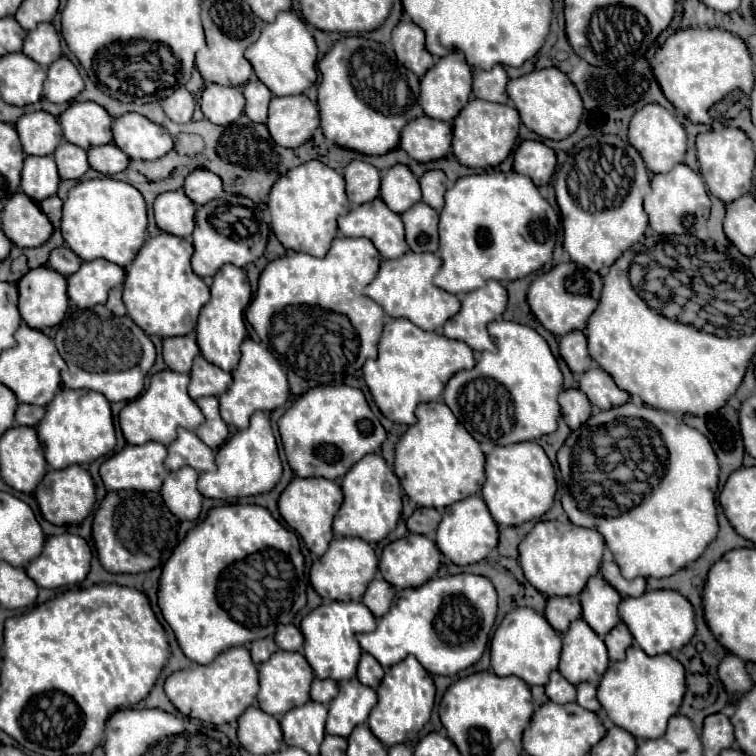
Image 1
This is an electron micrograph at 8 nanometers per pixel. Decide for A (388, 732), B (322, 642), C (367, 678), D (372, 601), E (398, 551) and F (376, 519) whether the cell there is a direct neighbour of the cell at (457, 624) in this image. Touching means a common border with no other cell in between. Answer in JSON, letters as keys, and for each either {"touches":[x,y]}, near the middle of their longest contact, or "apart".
{"A":{"touches":[416,660]},"B":{"touches":[364,632]},"C":{"touches":[375,658]},"D":{"touches":[390,605]},"E":{"touches":[417,585]},"F":"apart"}

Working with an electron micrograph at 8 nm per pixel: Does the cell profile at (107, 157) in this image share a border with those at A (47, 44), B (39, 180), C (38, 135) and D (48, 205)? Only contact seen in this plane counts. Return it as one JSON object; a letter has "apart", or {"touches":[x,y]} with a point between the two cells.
{"A":"apart","B":"apart","C":"apart","D":"apart"}

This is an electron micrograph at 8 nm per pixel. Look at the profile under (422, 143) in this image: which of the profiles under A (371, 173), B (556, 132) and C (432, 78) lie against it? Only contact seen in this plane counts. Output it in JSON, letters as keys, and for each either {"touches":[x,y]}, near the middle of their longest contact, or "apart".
{"A":"apart","B":"apart","C":{"touches":[435,118]}}

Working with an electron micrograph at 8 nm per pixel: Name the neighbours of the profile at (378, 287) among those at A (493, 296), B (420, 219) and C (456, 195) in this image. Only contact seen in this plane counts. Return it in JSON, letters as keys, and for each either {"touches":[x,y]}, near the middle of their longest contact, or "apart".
{"A":{"touches":[454,315]},"B":{"touches":[423,252]},"C":{"touches":[439,286]}}

